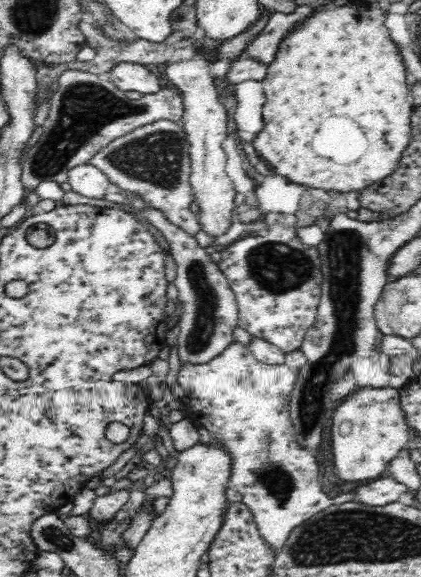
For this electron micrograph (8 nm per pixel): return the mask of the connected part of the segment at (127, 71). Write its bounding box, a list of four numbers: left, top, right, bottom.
[106,63,162,94]

